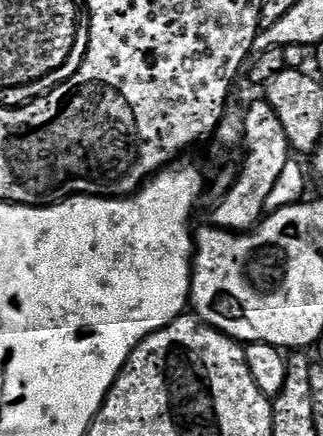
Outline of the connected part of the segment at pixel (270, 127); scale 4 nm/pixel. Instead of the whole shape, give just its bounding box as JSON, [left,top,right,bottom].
[211,99,292,234]

